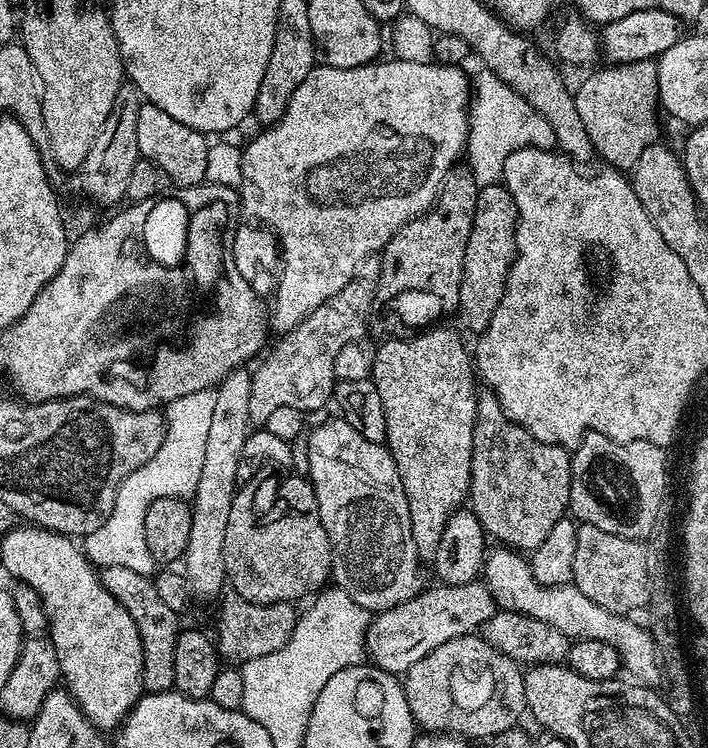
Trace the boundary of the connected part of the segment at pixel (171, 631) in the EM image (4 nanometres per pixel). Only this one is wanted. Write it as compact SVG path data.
M106 566L99 569L100 580L126 606L130 618L138 626L144 651L144 692L171 692L174 688L174 646L182 631L181 617L162 602L152 576L143 576L126 566Z

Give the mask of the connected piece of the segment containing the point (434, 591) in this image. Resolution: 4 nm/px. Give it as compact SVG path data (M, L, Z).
M479 579L468 584L444 584L439 587L425 587L414 598L385 612L375 613L369 619L364 646L367 659L375 667L393 674L408 672L418 658L426 658L430 650L438 650L442 642L483 629L484 623L497 611L492 591Z

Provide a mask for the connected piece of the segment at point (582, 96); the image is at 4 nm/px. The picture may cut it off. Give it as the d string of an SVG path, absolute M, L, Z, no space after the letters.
M652 58L640 59L634 63L628 64L618 64L618 65L609 65L608 68L598 70L590 75L588 75L578 86L578 88L573 91L573 96L575 98L575 105L577 107L577 113L581 117L582 126L586 129L586 134L589 135L593 151L598 155L602 156L608 163L607 165L616 167L616 168L627 168L631 169L637 164L637 160L643 150L654 143L659 141L660 136L658 136L660 130L658 128L658 118L656 112L659 113L659 99L660 91L658 90L657 84L657 66L656 60Z

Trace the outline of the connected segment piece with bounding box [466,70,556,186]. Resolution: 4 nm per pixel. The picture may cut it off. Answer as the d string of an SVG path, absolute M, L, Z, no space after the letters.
M487 70L474 76L474 91L468 105L468 147L466 167L477 185L495 184L504 175L504 159L519 148L556 148L550 122L502 80Z

